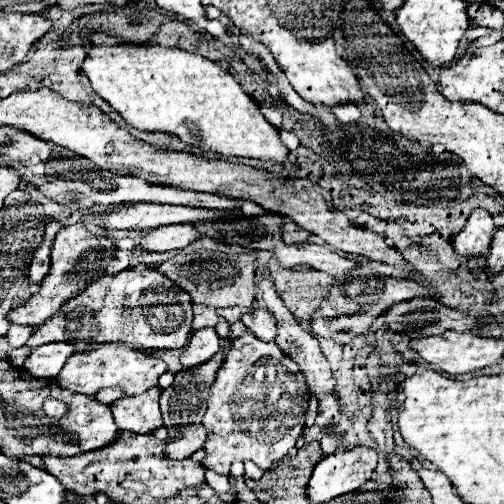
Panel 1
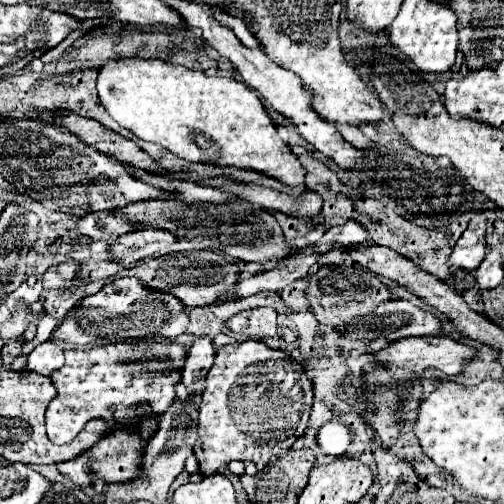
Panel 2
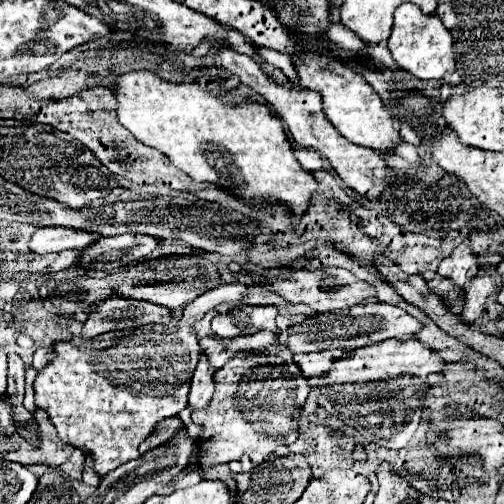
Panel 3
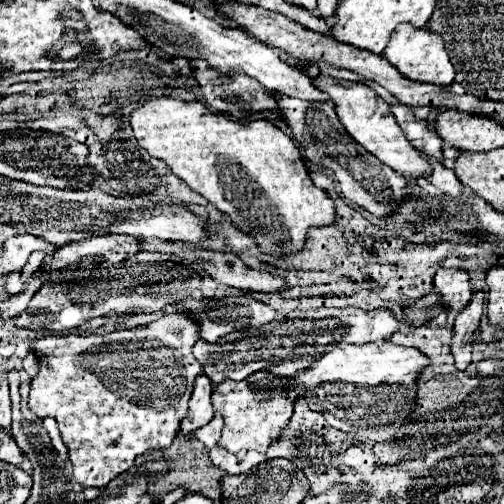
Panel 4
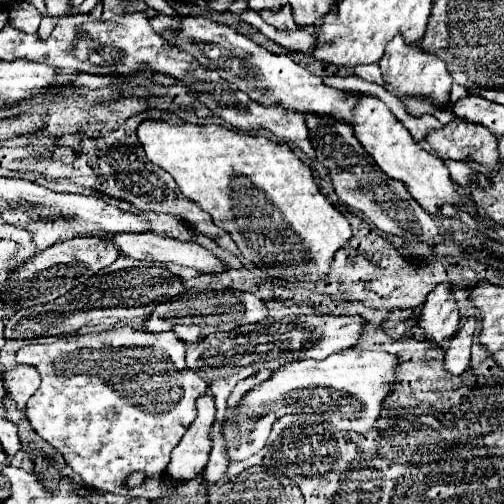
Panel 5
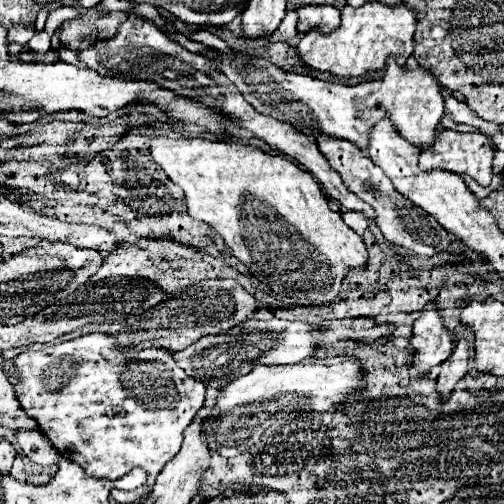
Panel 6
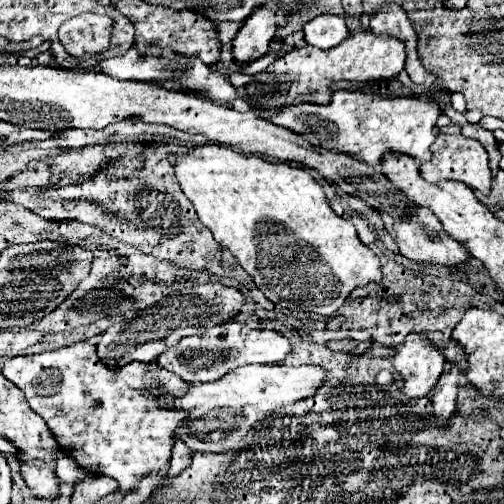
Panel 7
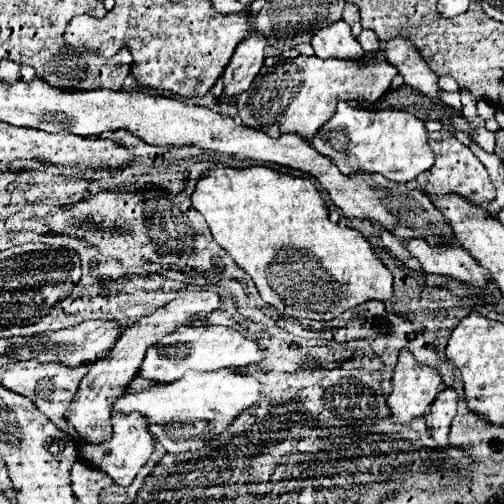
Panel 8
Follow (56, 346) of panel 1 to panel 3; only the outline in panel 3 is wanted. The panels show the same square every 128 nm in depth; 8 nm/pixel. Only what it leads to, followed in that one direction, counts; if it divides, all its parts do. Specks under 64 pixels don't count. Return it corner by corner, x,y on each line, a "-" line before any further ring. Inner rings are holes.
38,348
34,352
34,360
32,360
34,370
44,368
44,364
48,364
48,360
52,360
52,348

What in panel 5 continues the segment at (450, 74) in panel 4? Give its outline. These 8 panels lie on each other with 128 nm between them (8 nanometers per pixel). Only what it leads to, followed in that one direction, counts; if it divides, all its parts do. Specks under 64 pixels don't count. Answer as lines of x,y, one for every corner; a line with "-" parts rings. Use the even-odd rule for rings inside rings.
396,36
386,46
386,52
384,52
382,60
378,62
378,66
380,66
382,78
384,78
384,88
392,96
396,96
400,102
404,98
414,98
414,100
428,102
438,110
442,110
450,102
448,94
450,94
450,86
452,86
452,76
448,76
446,64
440,62
438,56
432,56
428,52
424,54
424,50
418,44
408,46
408,44
404,44
402,36

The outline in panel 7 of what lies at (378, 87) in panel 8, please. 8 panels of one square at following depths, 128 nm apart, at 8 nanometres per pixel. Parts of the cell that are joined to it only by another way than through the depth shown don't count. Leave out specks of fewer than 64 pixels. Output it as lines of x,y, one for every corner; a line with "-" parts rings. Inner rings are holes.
362,30
362,32
352,32
344,44
330,48
328,52
320,52
318,48
304,46
304,48
294,48
286,52
282,58
278,58
270,70
264,70
256,76
248,76
235,70
230,70
229,80
236,86
236,92
240,98
244,98
250,106
256,96
256,104
262,110
268,112
278,112
286,106
294,104
330,104
330,94
332,94
332,84
340,80
352,80
360,84
368,82
378,82
378,80
390,80
396,78
404,70
404,44
394,40
392,36
376,36
372,30
-
256,82
256,92
248,92
248,84

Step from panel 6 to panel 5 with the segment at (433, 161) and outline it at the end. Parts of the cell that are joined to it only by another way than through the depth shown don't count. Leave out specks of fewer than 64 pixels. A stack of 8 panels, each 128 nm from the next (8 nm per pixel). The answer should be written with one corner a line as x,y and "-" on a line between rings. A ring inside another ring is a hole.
460,120
432,130
426,142
442,160
460,160
482,164
488,172
498,166
498,140
480,124
464,124

